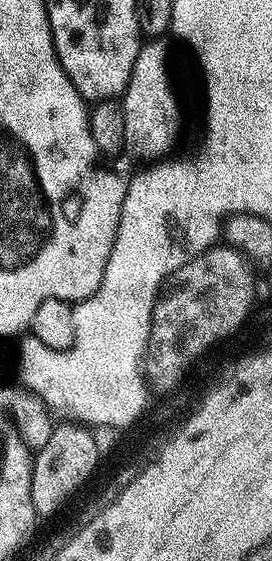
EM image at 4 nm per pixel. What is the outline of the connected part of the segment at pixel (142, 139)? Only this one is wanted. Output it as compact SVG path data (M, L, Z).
M156 37L146 42L137 54L136 64L133 65L132 77L129 79L129 85L126 87L126 92L122 96L122 102L125 109L125 139L124 151L132 157L140 157L142 161L152 161L162 156L165 156L172 143L176 139L178 129L180 127L180 107L178 99L172 87L170 79L170 71L168 69L168 45L167 40Z

